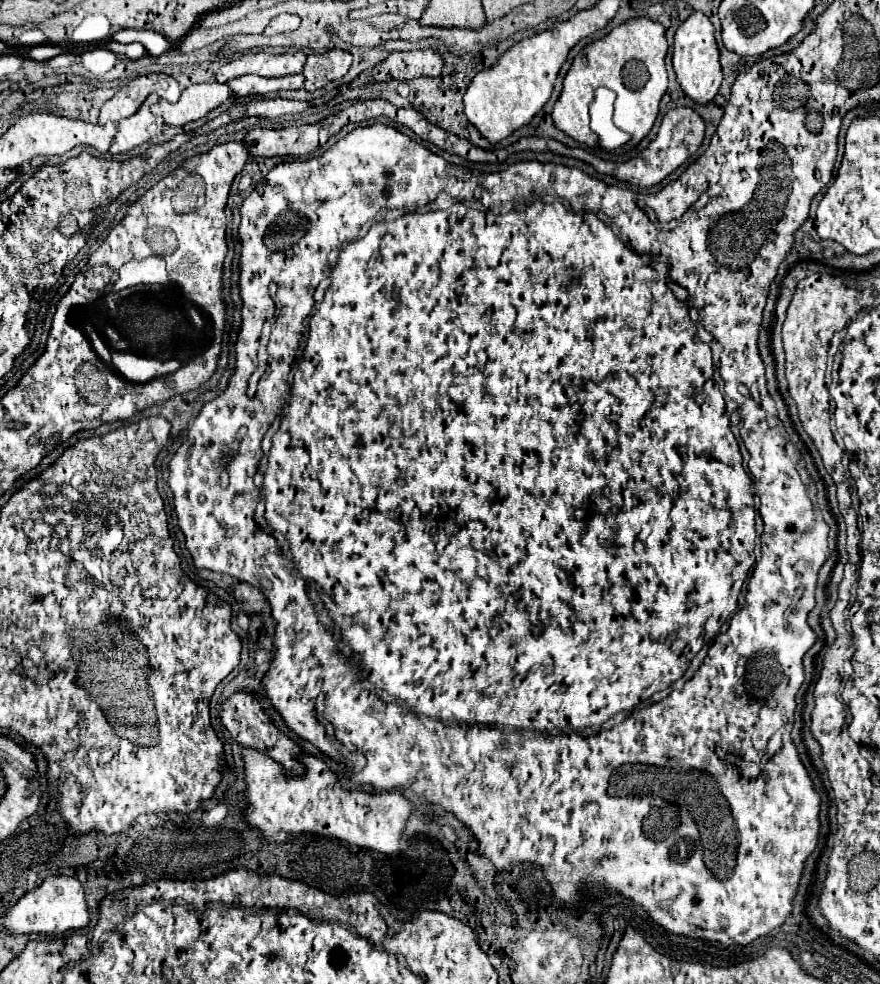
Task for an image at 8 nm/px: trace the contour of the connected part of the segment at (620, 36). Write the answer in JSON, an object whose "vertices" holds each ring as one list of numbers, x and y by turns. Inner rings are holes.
{"vertices":[[631,18,605,38,591,42,575,56,563,80,563,92,555,102,551,114,555,126,577,142,597,146,597,134,589,128,589,98,593,98,593,90,597,86,609,86,613,92,617,92,615,122,632,137,626,144,628,147,623,146,615,150,615,153,623,154,635,148,651,132,659,114,659,102,667,92,665,54,665,28,649,18]]}

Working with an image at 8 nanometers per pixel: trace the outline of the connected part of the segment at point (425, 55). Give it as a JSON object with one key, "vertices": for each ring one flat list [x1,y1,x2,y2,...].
{"vertices":[[427,48,415,52,391,52,389,58,371,70,373,82,389,80,411,80,419,76,439,76,443,68,441,56]]}

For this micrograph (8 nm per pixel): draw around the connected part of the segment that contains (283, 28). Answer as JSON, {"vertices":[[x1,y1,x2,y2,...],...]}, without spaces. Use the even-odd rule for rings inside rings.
{"vertices":[[279,14,275,16,269,26,265,28,265,36,275,36,275,34,283,34,283,32,293,32,299,28,299,22,301,18,299,16,293,16,293,14]]}

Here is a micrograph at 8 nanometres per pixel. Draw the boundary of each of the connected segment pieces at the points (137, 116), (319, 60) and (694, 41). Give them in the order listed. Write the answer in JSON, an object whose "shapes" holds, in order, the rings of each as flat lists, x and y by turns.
{"shapes":[[[151,94,143,106,139,108,139,112,135,112,133,116,125,118,119,122,119,130,117,130,117,136,115,136,115,142,111,144,111,152,119,152,119,154,125,154,129,150,133,150,135,146,139,144,145,144,149,142,153,136,157,136,161,132,159,128,159,122,157,122,157,116,151,114,149,106,153,102,157,102,157,94]],[[329,50,325,54,311,54,303,66,305,90,313,92,325,88,329,82,339,80,347,74,353,56,347,50]],[[693,12,677,30,675,34,675,48,673,48,673,68,677,74,677,80,685,94,693,98,699,104,707,104,715,98,723,72,719,64,719,48,715,42,715,28,711,20,703,12]]]}

